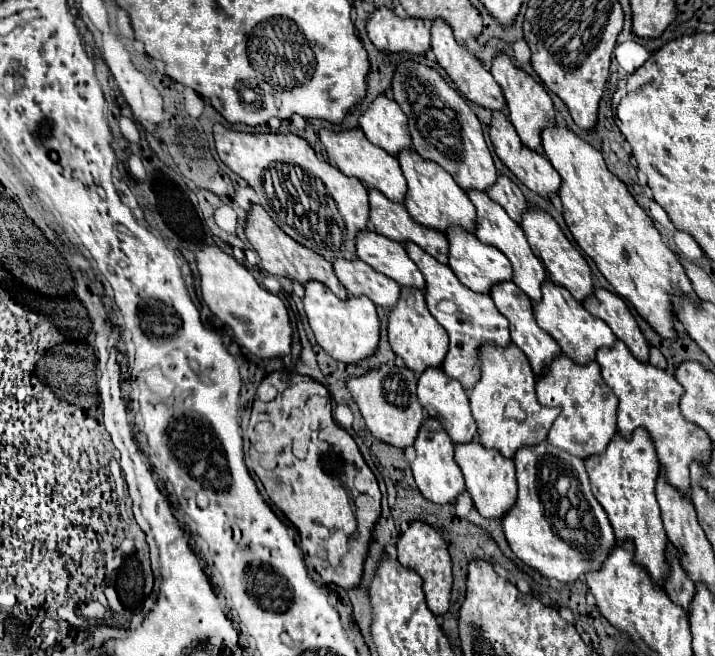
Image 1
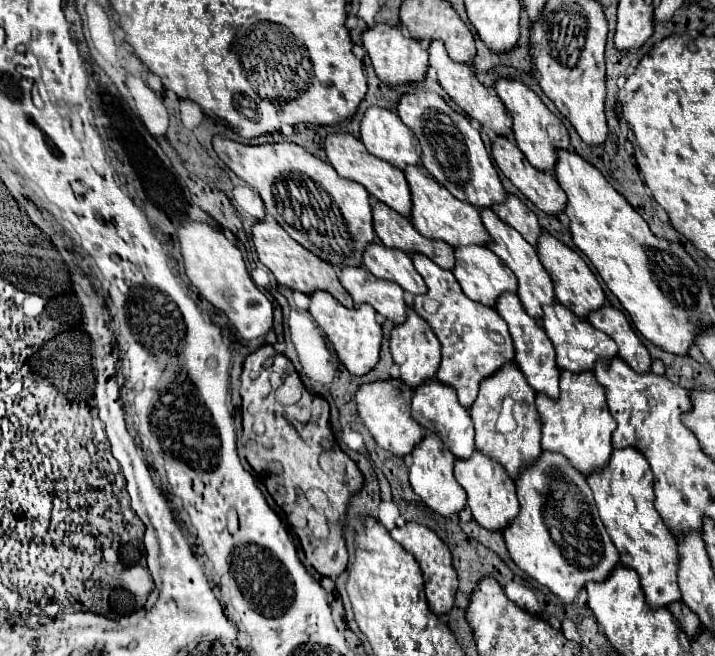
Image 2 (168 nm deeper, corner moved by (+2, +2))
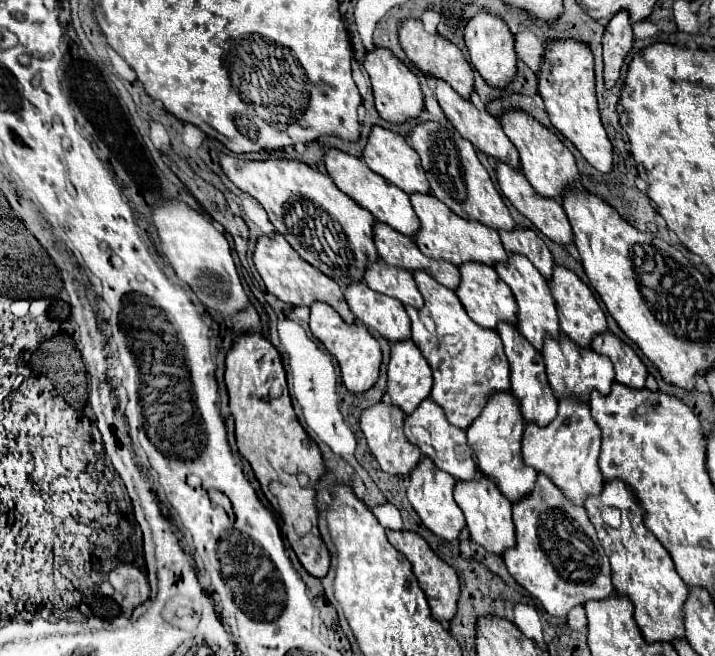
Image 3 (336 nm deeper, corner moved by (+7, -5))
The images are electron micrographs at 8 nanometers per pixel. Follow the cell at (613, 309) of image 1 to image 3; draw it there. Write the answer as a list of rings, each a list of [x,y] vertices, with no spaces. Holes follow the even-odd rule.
[[[607,331],[607,333],[593,339],[591,349],[595,353],[611,359],[611,363],[615,367],[615,381],[617,383],[631,387],[631,389],[645,387],[645,379],[647,379],[645,365],[641,363],[637,353],[627,343],[623,343],[619,337],[615,337],[613,333]]]

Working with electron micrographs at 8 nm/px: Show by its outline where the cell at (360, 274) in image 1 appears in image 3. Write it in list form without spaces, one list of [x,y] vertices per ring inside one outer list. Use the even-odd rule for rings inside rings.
[[[365,283],[349,285],[345,289],[345,299],[355,317],[387,341],[395,343],[411,339],[411,321],[403,303],[397,303],[397,299],[375,293]]]

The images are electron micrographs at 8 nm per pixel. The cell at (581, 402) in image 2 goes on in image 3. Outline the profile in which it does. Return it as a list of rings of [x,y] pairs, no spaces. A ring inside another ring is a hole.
[[[561,399],[559,415],[547,427],[529,423],[523,433],[523,461],[535,471],[545,473],[575,505],[583,505],[589,495],[603,491],[603,479],[597,467],[599,447],[601,429],[593,421],[587,403],[579,403],[577,399]]]

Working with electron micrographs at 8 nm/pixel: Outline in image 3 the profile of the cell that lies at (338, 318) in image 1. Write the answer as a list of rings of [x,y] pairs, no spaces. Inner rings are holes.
[[[313,303],[309,327],[311,327],[313,337],[319,339],[323,343],[323,347],[337,359],[337,363],[341,367],[343,383],[351,393],[363,393],[375,385],[375,381],[379,377],[379,367],[381,367],[381,347],[379,347],[377,339],[367,331],[365,325],[361,325],[361,323],[347,325],[337,315],[337,311],[333,311],[333,307],[329,307],[325,303]]]

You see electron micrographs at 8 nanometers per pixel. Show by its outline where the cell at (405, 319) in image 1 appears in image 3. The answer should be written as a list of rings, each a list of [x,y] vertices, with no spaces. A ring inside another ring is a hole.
[[[411,339],[393,343],[387,375],[387,395],[393,405],[405,411],[405,415],[413,413],[419,403],[429,397],[433,385],[431,367],[417,347],[413,347]]]

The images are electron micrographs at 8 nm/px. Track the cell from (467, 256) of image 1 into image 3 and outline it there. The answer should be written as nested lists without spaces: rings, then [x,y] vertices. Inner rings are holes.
[[[465,263],[459,267],[461,271],[461,285],[457,287],[457,297],[461,299],[467,315],[485,329],[495,329],[499,321],[517,325],[517,303],[513,303],[513,295],[505,283],[501,283],[499,275],[493,267],[481,267],[481,263]]]

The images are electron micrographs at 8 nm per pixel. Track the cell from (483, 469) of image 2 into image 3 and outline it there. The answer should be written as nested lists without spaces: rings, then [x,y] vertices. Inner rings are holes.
[[[477,477],[473,483],[457,483],[455,485],[455,501],[465,513],[467,529],[471,533],[471,539],[485,547],[485,551],[493,555],[503,555],[505,549],[515,545],[515,527],[511,521],[511,503],[501,495],[497,485],[487,477]]]

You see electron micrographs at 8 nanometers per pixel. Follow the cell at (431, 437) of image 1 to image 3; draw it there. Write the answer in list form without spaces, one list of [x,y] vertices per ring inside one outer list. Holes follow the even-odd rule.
[[[423,459],[417,465],[417,469],[409,475],[409,479],[411,481],[409,481],[409,487],[407,487],[407,497],[409,497],[409,503],[413,505],[415,513],[423,521],[423,525],[433,535],[437,535],[445,541],[457,539],[461,529],[465,527],[465,517],[463,517],[463,511],[459,509],[459,505],[453,499],[455,479],[451,475],[445,475],[445,471],[437,471],[437,467],[433,467],[433,463],[429,463],[429,459]]]

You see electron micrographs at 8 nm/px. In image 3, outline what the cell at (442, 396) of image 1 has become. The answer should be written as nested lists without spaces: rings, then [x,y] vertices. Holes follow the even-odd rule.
[[[425,399],[411,415],[407,415],[405,435],[413,445],[421,449],[421,453],[425,457],[429,457],[441,471],[453,475],[457,481],[471,481],[477,477],[477,465],[473,461],[465,433],[461,429],[453,427],[445,419],[445,413],[441,411],[441,407],[437,407],[437,403],[433,403],[431,399]]]

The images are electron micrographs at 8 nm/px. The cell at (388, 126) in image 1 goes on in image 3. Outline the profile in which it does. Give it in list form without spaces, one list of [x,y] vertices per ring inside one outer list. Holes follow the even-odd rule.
[[[373,127],[367,147],[363,151],[363,159],[377,175],[385,177],[387,181],[391,181],[393,185],[403,189],[407,195],[429,193],[429,183],[427,183],[423,167],[421,167],[419,155],[411,149],[411,145],[401,135],[389,131],[389,129],[383,129],[383,127]]]

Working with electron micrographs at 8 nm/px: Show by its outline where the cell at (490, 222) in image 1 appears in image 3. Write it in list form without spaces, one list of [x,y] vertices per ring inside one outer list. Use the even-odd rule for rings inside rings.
[[[509,255],[509,263],[497,265],[495,271],[509,285],[509,289],[513,291],[513,297],[519,305],[517,329],[537,351],[541,351],[545,337],[557,337],[559,335],[557,309],[555,309],[555,299],[549,291],[549,285],[545,283],[545,279],[541,279],[541,275],[537,275],[537,269],[529,263],[529,259],[513,259],[513,255]]]

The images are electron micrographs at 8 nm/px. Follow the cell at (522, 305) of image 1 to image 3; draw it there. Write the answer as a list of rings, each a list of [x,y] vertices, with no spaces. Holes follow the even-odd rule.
[[[499,323],[497,333],[503,339],[505,355],[507,355],[509,365],[511,365],[511,393],[519,401],[519,409],[521,409],[521,415],[525,419],[525,425],[527,423],[535,423],[539,427],[549,425],[557,415],[557,399],[555,399],[555,395],[547,383],[547,377],[545,377],[543,355],[539,351],[535,351],[533,345],[509,323]]]

